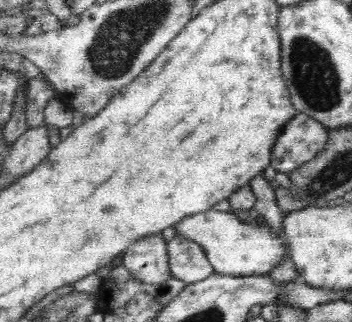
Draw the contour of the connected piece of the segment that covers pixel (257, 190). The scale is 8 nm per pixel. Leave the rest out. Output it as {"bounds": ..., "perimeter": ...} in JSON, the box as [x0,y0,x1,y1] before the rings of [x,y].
{"bounds":[250,174,283,232],"perimeter":[[[259,174],[250,181],[253,194],[256,196],[254,209],[262,215],[266,225],[273,231],[281,232],[283,229],[283,211],[277,205],[274,188],[271,187],[269,181]]]}

